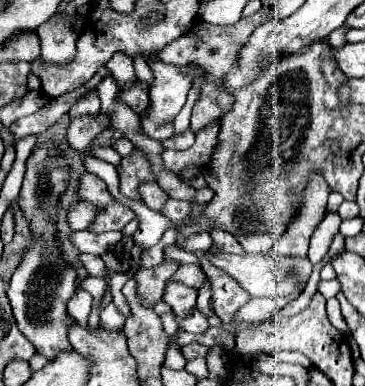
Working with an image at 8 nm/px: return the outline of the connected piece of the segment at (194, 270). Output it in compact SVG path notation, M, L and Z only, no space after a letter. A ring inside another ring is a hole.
M189 265L185 269L177 269L177 273L169 279L169 283L183 283L199 291L207 283L207 275L199 265Z

